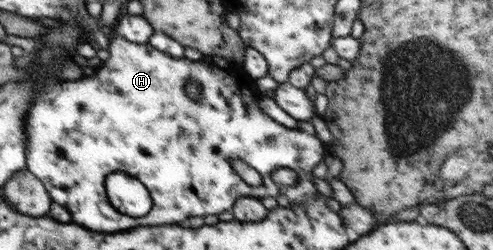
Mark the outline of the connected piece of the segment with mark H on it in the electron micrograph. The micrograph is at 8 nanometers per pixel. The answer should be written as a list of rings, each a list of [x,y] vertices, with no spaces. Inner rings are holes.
[[[115,33],[111,41],[107,46],[107,53],[109,57],[102,61],[101,67],[95,69],[95,73],[92,77],[84,77],[83,79],[69,81],[61,80],[60,82],[49,82],[47,86],[43,86],[39,92],[35,92],[35,98],[29,106],[29,116],[25,116],[25,129],[27,129],[27,165],[28,170],[37,176],[47,188],[50,194],[50,198],[54,203],[61,205],[69,211],[71,215],[71,221],[73,223],[81,223],[83,227],[91,227],[91,231],[105,231],[105,233],[113,233],[113,231],[123,231],[123,229],[131,229],[131,227],[143,227],[143,225],[171,225],[171,223],[181,223],[183,219],[189,219],[190,217],[201,217],[206,215],[218,216],[223,211],[231,209],[235,201],[238,198],[249,197],[260,200],[262,197],[279,197],[279,195],[285,195],[288,202],[291,203],[307,203],[307,201],[313,201],[317,195],[315,191],[315,185],[311,181],[311,171],[313,167],[323,159],[323,149],[321,149],[321,143],[309,135],[309,133],[303,133],[297,129],[287,129],[279,123],[275,123],[271,117],[267,117],[261,109],[259,109],[259,91],[257,91],[257,83],[255,78],[249,77],[247,73],[243,73],[243,69],[237,67],[237,61],[228,60],[226,57],[221,56],[205,56],[195,61],[187,58],[173,58],[173,56],[167,55],[165,52],[157,50],[157,48],[151,47],[148,42],[144,44],[131,43],[129,40],[123,39],[123,36]],[[187,83],[197,83],[199,85],[199,93],[197,93],[197,99],[190,99],[185,94],[185,85]],[[233,159],[239,159],[243,161],[245,165],[249,165],[261,175],[261,185],[253,187],[247,185],[241,177],[237,175],[237,172],[233,170],[231,161]],[[287,168],[292,169],[297,173],[297,183],[293,185],[287,185],[285,187],[279,187],[273,183],[271,179],[271,172],[275,169]],[[120,171],[130,175],[141,182],[145,189],[149,192],[152,205],[147,215],[142,217],[127,217],[127,215],[119,215],[114,207],[109,205],[107,197],[105,197],[104,181],[105,176],[109,173]]]

